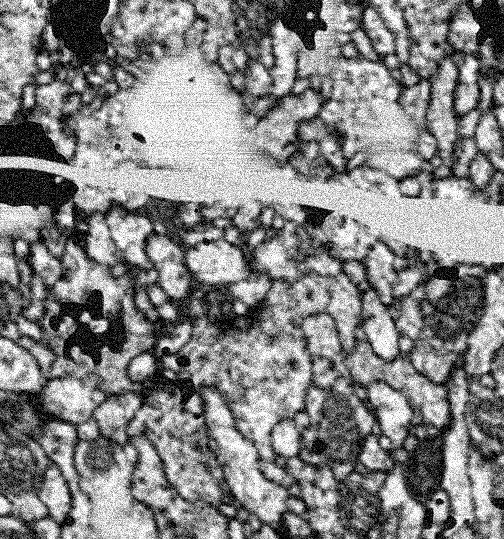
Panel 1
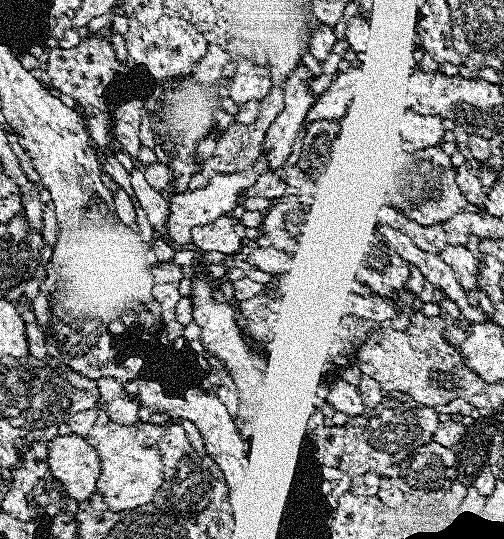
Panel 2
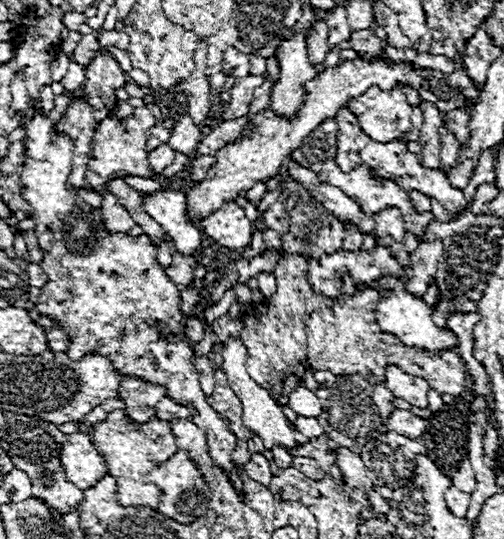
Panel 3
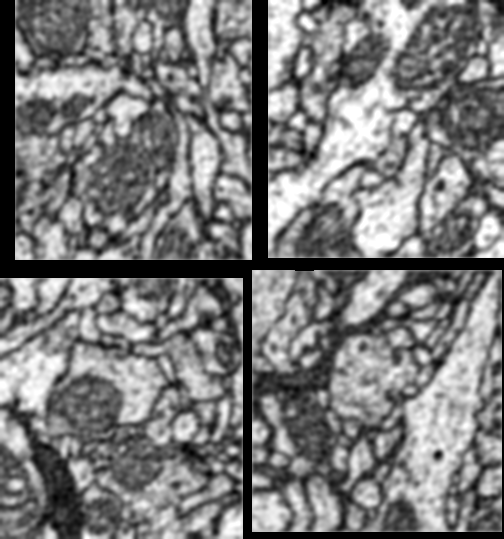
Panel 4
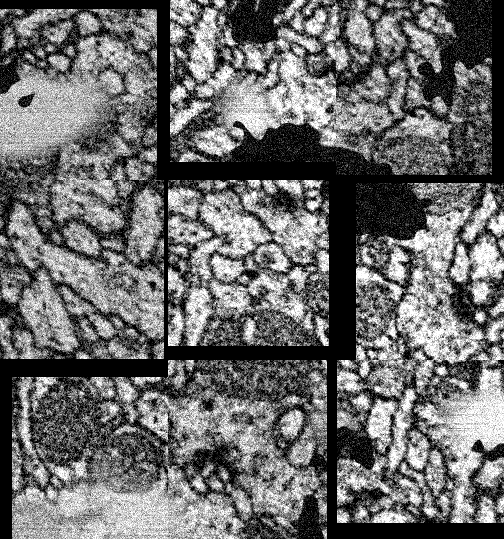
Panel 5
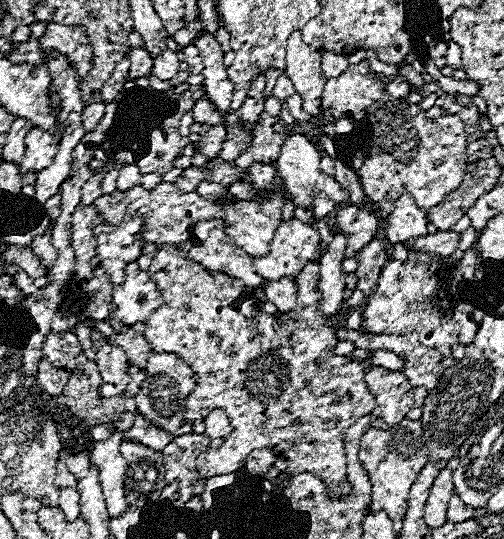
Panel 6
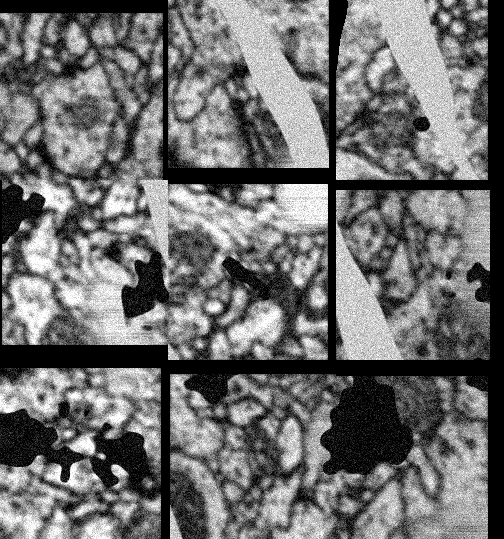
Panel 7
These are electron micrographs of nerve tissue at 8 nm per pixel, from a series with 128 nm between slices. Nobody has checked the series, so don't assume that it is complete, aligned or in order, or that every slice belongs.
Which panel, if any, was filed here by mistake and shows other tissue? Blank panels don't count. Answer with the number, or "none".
none

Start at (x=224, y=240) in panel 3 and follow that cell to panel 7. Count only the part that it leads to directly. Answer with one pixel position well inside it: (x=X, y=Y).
(x=434, y=201)

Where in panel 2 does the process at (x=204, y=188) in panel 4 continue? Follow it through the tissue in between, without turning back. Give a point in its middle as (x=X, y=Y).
(x=283, y=132)

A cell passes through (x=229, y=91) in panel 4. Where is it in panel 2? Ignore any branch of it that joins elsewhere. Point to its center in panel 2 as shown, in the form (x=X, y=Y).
(x=249, y=83)

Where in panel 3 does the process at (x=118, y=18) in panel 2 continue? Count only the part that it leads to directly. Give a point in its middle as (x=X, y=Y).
(x=121, y=40)

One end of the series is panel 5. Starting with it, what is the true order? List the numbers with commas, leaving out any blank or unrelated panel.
5, 7, 6, 1, 3, 2, 4

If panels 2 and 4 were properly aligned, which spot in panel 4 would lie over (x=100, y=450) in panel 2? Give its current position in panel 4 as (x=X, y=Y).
(x=412, y=188)

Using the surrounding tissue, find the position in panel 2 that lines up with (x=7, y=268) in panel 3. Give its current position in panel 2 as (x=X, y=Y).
(x=27, y=245)

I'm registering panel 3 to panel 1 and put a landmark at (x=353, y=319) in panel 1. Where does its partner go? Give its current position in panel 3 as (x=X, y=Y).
(x=357, y=299)

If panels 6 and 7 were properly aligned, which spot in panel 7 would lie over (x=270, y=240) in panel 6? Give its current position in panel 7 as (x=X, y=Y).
(x=450, y=205)

